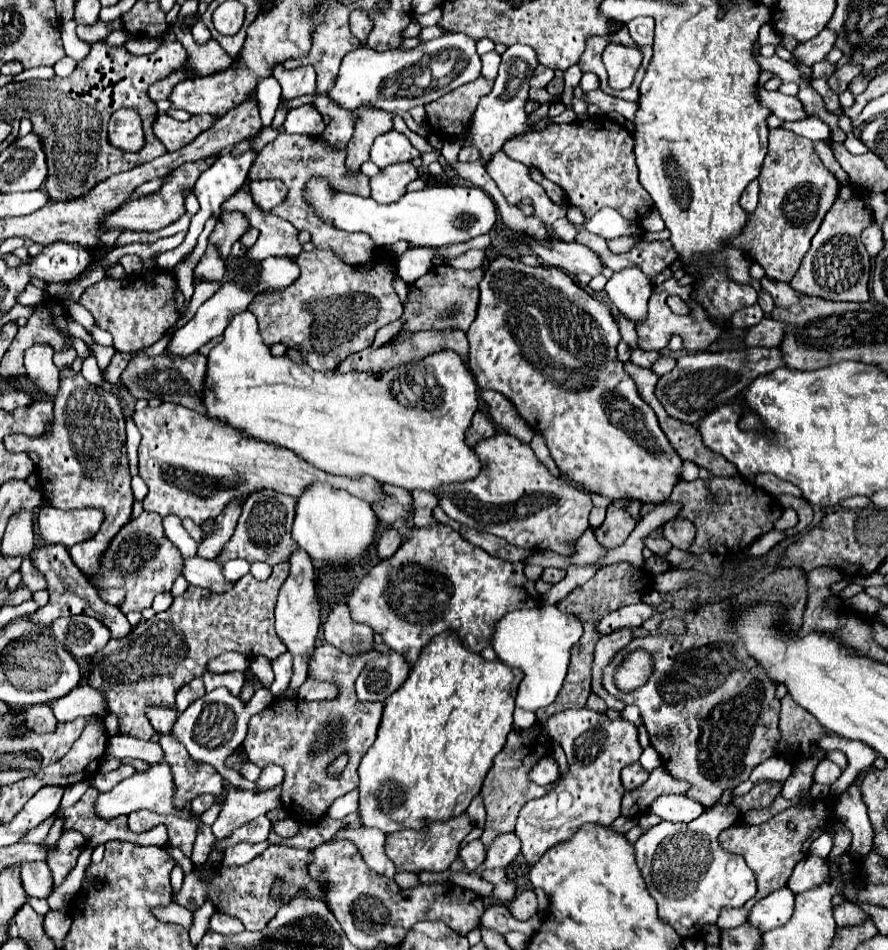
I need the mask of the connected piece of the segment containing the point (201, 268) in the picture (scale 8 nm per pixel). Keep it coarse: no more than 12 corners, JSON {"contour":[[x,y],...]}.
{"contour":[[207,245],[205,257],[193,271],[203,283],[221,281],[225,263],[215,247]]}

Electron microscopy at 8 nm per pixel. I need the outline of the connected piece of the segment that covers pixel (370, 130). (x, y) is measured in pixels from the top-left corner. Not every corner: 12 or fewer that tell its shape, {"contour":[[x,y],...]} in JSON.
{"contour":[[359,107],[345,167],[359,173],[377,135],[391,129],[391,113]]}

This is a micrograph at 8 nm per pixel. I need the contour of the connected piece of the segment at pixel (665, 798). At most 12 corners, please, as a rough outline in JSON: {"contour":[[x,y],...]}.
{"contour":[[661,795],[649,811],[663,821],[691,821],[705,807],[687,795]]}

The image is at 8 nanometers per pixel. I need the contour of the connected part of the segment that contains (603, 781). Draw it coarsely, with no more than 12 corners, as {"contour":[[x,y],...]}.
{"contour":[[587,707],[545,727],[571,771],[527,801],[529,865],[583,823],[611,825],[619,773],[643,751],[633,723]]}

